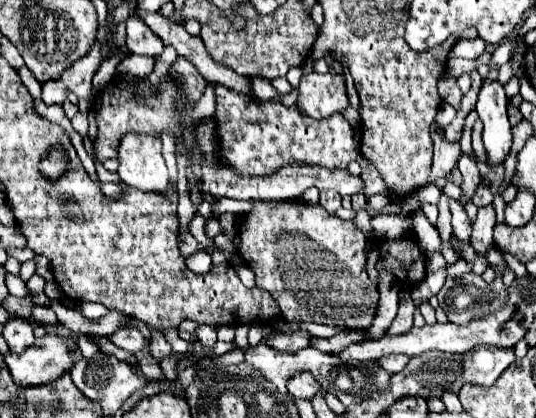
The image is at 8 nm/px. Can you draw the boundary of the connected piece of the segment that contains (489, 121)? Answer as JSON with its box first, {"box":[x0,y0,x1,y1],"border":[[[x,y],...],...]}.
{"box":[476,80,512,164],"border":[[[484,80],[476,102],[476,112],[484,122],[482,138],[490,164],[504,162],[512,144],[506,108],[508,108],[508,96],[504,92],[504,86],[498,80],[494,82]]]}

